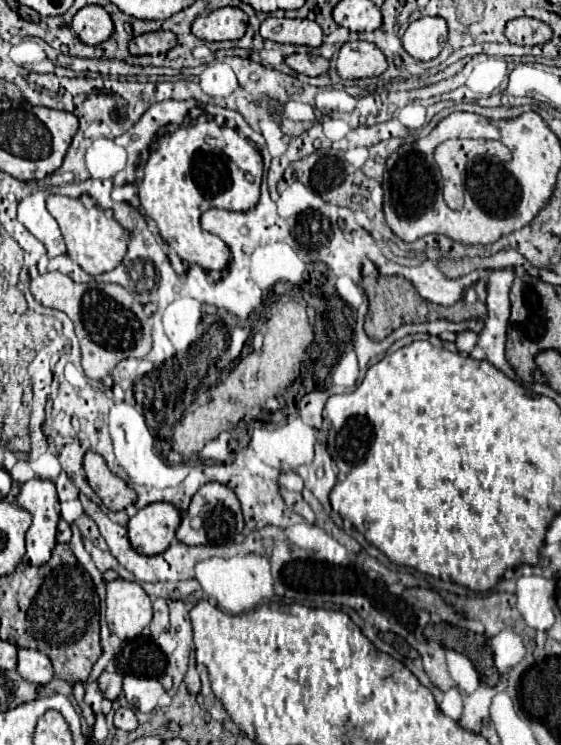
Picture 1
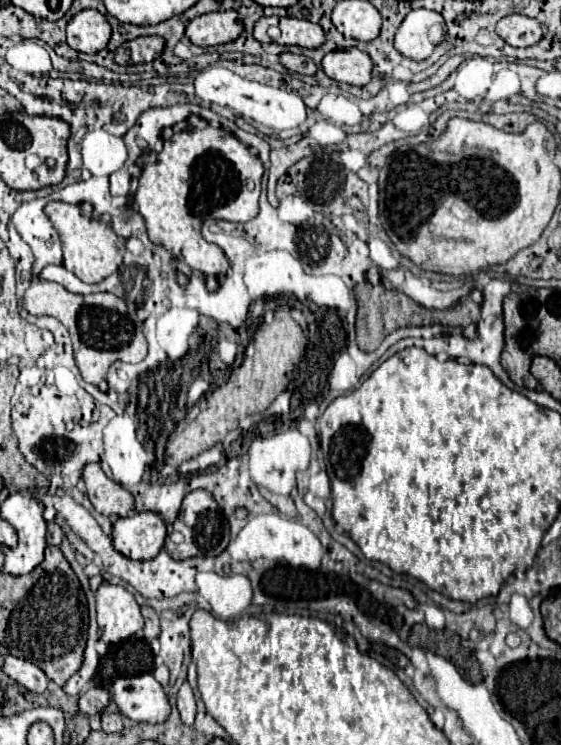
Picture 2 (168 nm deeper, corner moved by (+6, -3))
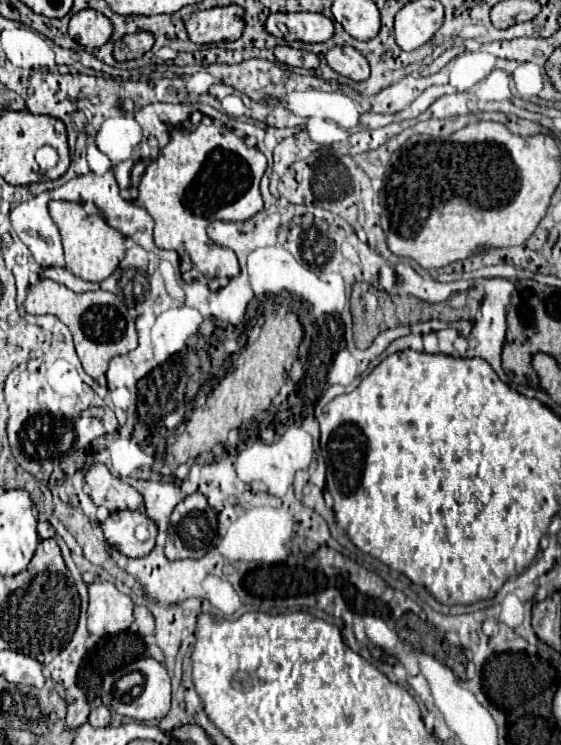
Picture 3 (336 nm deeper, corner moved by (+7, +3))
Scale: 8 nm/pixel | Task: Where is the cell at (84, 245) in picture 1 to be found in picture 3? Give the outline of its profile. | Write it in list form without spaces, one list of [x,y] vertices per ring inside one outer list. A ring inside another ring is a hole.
[[[51,201],[49,213],[51,213],[55,225],[59,227],[61,237],[63,237],[67,269],[85,281],[101,283],[103,279],[107,279],[117,269],[119,261],[125,257],[125,237],[117,229],[109,227],[103,217],[87,215],[83,204],[69,201]]]

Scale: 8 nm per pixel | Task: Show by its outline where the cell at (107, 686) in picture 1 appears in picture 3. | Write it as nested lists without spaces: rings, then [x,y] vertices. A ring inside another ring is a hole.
[[[77,699],[67,707],[67,717],[65,717],[65,725],[67,729],[79,729],[83,723],[87,723],[89,717],[89,703],[87,699]]]

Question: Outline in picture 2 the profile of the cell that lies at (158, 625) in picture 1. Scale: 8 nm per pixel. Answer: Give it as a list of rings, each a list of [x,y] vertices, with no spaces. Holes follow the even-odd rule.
[[[142,607],[142,615],[146,619],[144,639],[146,641],[152,641],[152,639],[156,639],[160,635],[160,619],[158,619],[158,613],[152,607]]]

